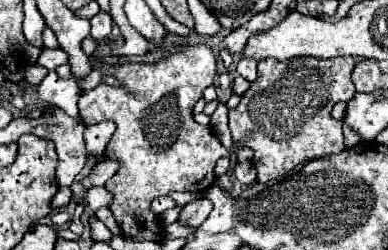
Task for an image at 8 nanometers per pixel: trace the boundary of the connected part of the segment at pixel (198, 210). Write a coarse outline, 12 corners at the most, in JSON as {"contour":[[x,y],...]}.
{"contour":[[208,198],[182,208],[178,222],[198,228],[212,212]]}

